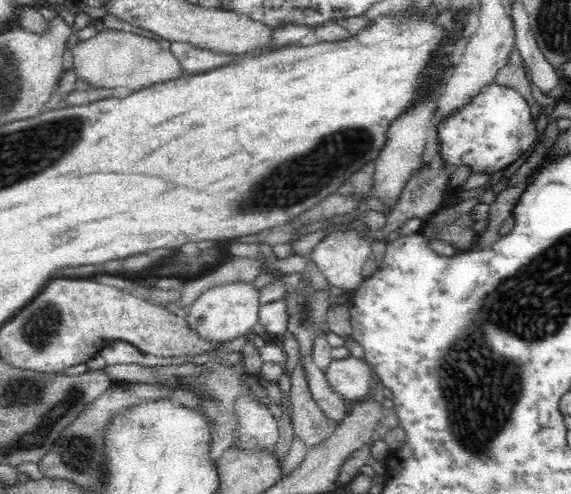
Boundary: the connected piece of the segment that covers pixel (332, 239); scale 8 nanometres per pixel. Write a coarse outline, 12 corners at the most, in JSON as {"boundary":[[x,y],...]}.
{"boundary":[[332,231],[310,260],[330,288],[354,291],[371,256],[356,231]]}

